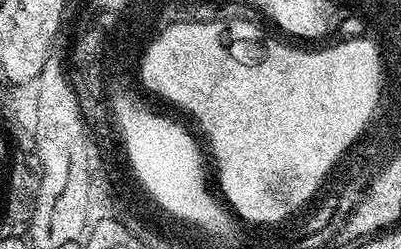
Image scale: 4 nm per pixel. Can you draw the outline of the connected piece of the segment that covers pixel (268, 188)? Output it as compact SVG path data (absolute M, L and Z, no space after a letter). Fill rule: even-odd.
M251 19L249 21L232 21L232 22L180 22L175 25L167 25L161 30L161 33L153 38L145 46L144 55L144 75L150 81L150 85L154 85L154 89L158 90L158 93L165 93L167 95L173 95L175 101L179 101L184 106L186 115L192 111L198 113L198 122L196 122L197 128L202 128L206 132L206 137L210 140L208 144L209 152L212 154L213 164L216 166L216 181L222 184L220 188L221 196L224 198L227 205L236 207L239 211L240 217L247 218L256 223L267 222L273 223L276 220L284 220L291 216L290 213L294 213L318 188L321 187L322 181L318 177L326 177L330 173L330 168L337 166L342 157L342 153L350 144L351 140L358 134L358 128L360 128L366 121L366 113L371 113L370 109L374 109L374 97L378 97L378 53L374 53L374 45L366 45L366 41L359 41L356 37L348 39L348 41L342 41L339 45L330 45L327 49L314 49L309 53L306 49L289 49L282 41L277 41L274 37L269 37L264 30L258 29L257 20Z

